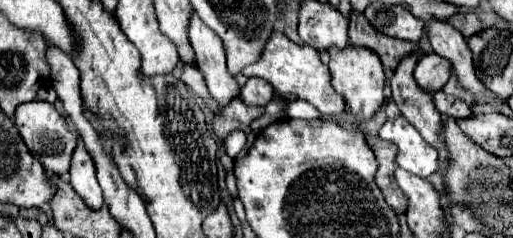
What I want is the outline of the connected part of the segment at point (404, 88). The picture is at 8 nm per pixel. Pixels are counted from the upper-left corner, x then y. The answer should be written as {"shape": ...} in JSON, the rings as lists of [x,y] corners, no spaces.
{"shape":[[[415,49],[413,53],[409,53],[409,57],[405,57],[405,61],[401,61],[401,65],[397,65],[397,69],[395,69],[393,77],[391,77],[393,101],[397,103],[401,115],[405,115],[405,117],[417,127],[417,131],[423,135],[423,139],[425,139],[427,143],[431,143],[433,147],[437,147],[437,151],[439,151],[439,155],[441,155],[441,169],[437,171],[437,175],[443,177],[443,167],[445,167],[447,155],[449,155],[447,149],[445,149],[445,143],[443,143],[443,139],[441,139],[441,121],[443,121],[443,117],[437,113],[437,107],[433,105],[433,93],[425,93],[425,91],[417,85],[417,81],[415,81],[415,77],[413,77],[413,71],[415,71],[415,65],[417,65],[419,55],[421,55],[421,51]]]}

